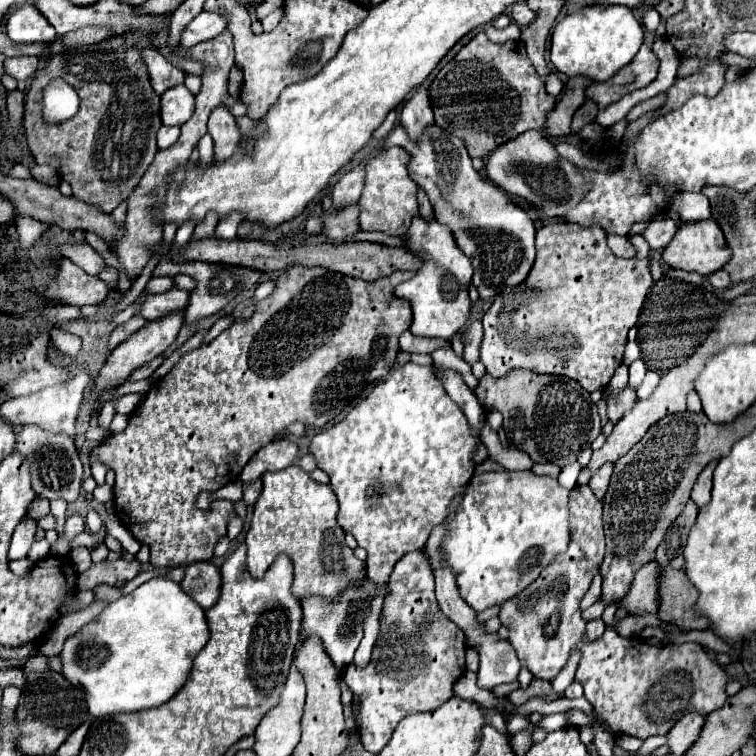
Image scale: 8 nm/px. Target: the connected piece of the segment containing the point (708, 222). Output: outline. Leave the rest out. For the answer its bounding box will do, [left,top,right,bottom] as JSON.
[662,218,730,276]

